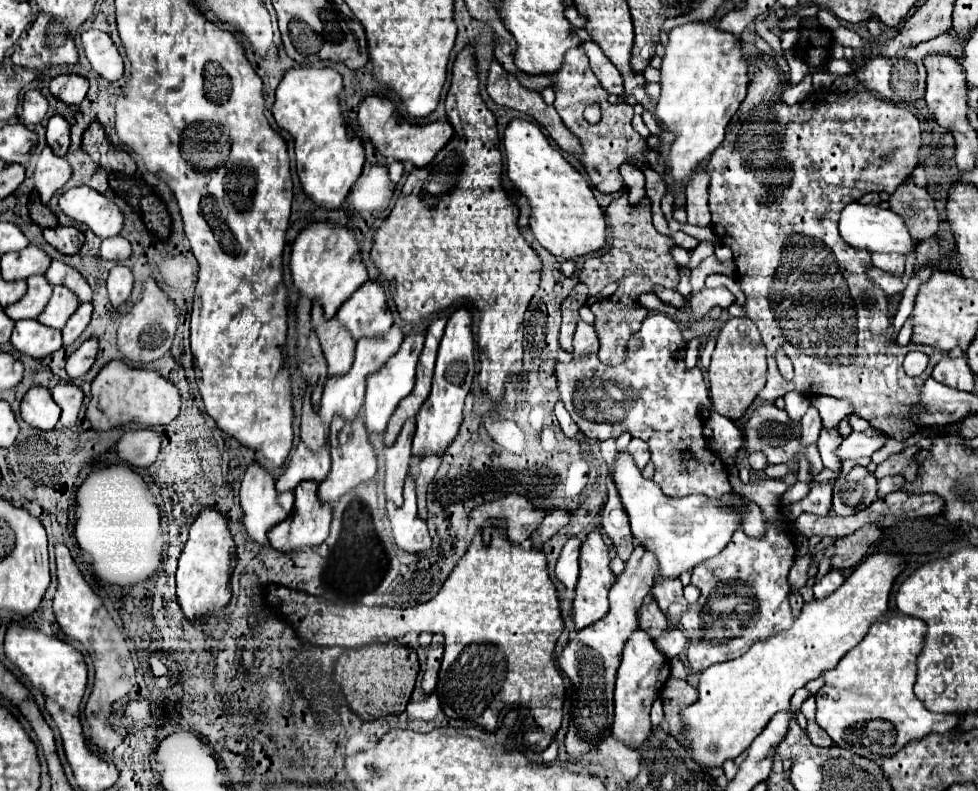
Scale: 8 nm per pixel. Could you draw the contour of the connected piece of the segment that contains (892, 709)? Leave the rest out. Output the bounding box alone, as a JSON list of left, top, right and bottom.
[816,616,960,758]

